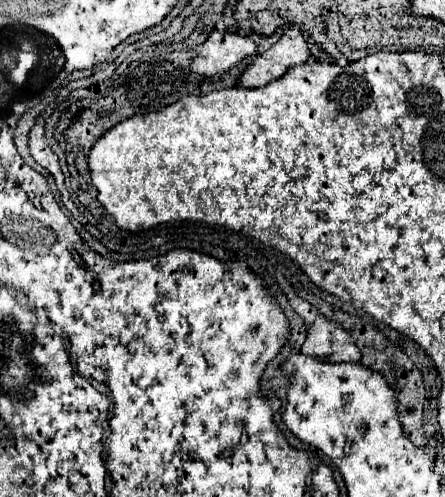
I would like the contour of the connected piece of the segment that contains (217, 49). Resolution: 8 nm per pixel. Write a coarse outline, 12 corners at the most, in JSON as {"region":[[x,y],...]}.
{"region":[[212,30],[192,72],[216,76],[256,52],[248,36]]}

